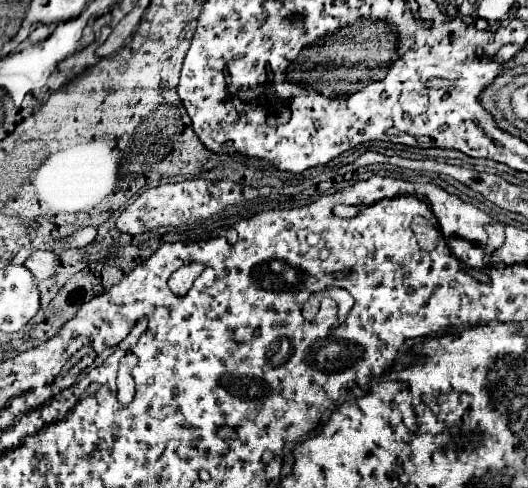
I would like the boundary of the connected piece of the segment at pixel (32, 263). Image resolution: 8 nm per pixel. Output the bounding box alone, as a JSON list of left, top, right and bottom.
[23,251,57,281]

